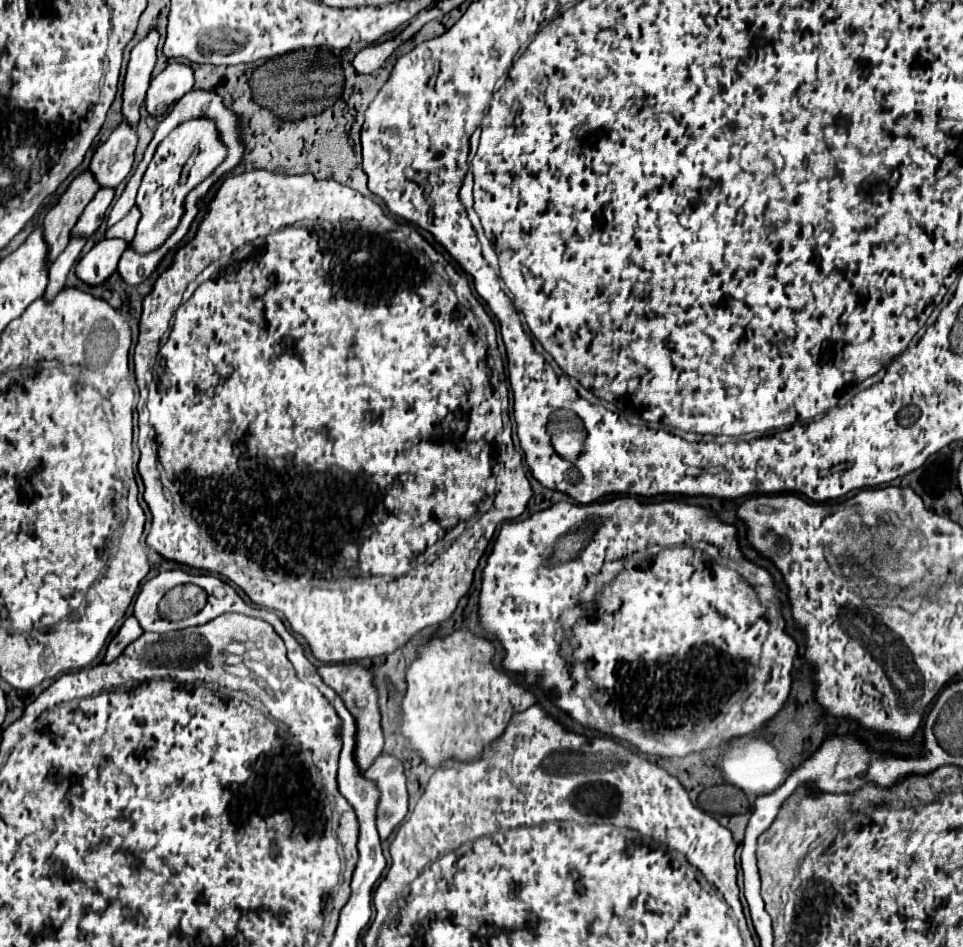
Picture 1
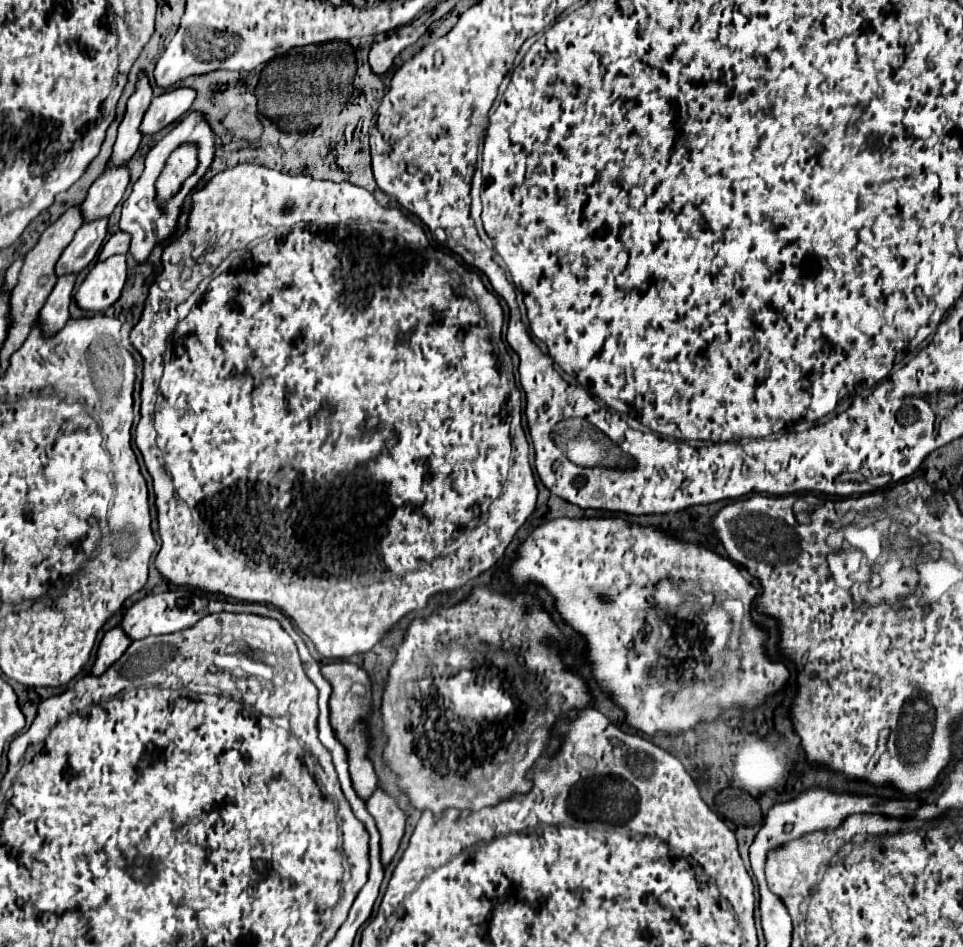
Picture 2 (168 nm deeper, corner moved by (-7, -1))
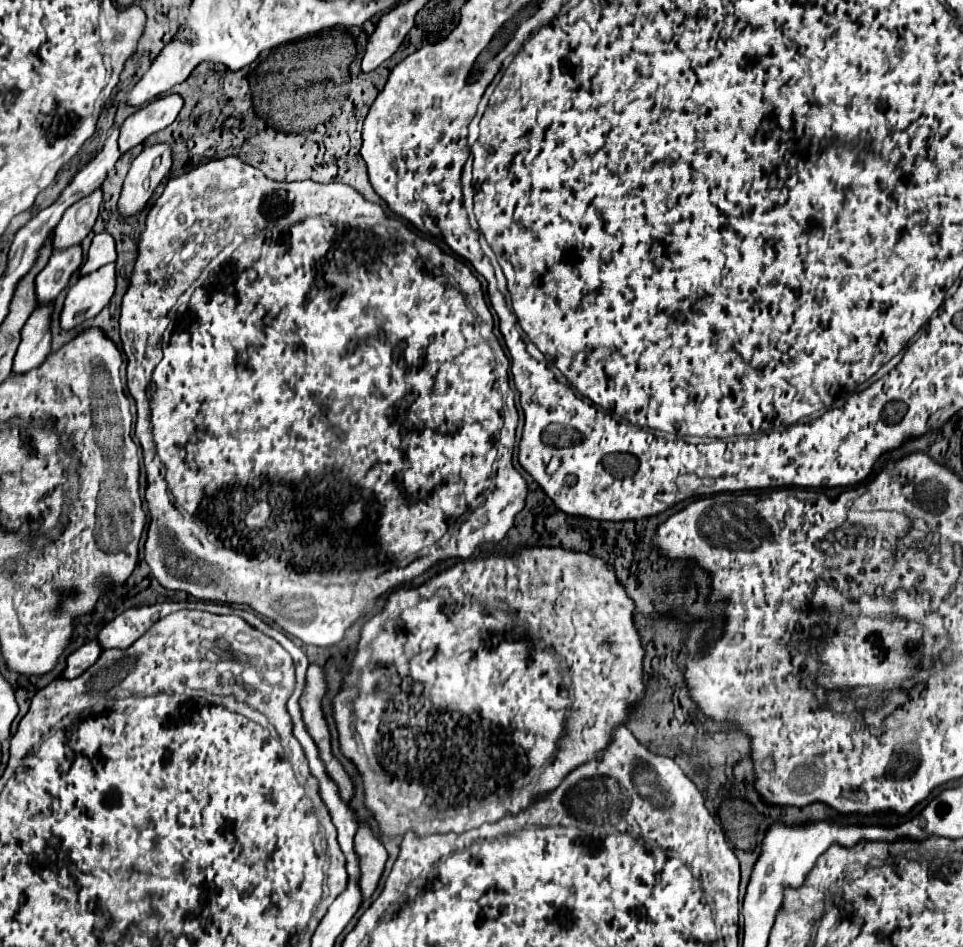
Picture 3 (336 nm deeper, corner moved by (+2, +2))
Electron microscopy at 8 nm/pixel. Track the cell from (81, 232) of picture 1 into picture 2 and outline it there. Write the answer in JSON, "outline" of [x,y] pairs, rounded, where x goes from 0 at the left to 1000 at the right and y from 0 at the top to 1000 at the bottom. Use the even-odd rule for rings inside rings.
{"outline":[[[105,229],[105,233],[86,235],[84,242],[80,242],[76,254],[72,257],[72,261],[65,265],[63,273],[59,276],[59,282],[57,282],[59,290],[82,288],[86,282],[90,282],[99,273],[111,246],[111,233],[113,229]]]}

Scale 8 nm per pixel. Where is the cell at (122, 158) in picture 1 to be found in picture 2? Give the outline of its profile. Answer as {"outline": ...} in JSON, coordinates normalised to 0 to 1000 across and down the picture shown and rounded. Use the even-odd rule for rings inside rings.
{"outline":[[[132,172],[111,176],[107,181],[107,185],[94,195],[90,210],[84,214],[84,225],[88,227],[88,233],[115,227],[134,195],[134,185],[136,183]]]}

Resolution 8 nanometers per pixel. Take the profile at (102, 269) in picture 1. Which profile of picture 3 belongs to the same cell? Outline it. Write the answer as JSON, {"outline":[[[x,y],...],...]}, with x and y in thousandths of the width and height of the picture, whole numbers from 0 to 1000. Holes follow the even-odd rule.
{"outline":[[[110,279],[108,283],[81,294],[66,317],[66,327],[62,332],[64,348],[77,348],[87,338],[104,332],[104,327],[114,319],[118,302],[118,279]]]}

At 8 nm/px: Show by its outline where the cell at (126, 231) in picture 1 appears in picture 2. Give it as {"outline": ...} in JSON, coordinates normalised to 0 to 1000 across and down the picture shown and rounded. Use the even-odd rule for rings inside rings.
{"outline":[[[121,244],[119,248],[115,248],[115,252],[107,259],[103,273],[111,273],[119,267],[132,267],[134,265],[134,246],[130,244]]]}

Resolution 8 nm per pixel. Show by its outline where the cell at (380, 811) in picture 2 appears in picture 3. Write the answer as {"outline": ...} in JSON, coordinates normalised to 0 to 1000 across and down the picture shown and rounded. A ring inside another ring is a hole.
{"outline":[[[376,870],[372,874],[370,881],[370,889],[368,889],[368,898],[374,906],[374,940],[376,940],[376,950],[382,950],[386,946],[386,942],[393,936],[393,929],[399,921],[399,912],[401,912],[401,898],[395,891],[395,887],[390,885],[390,881]]]}

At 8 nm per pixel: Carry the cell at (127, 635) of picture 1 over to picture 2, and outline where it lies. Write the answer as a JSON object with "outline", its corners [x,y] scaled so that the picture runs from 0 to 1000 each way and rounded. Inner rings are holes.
{"outline":[[[119,662],[115,666],[109,668],[105,681],[103,681],[103,687],[101,687],[101,698],[94,706],[97,713],[105,713],[109,711],[130,687],[132,683],[136,681],[136,673],[126,664],[126,662]]]}

